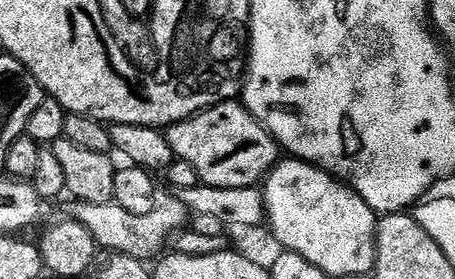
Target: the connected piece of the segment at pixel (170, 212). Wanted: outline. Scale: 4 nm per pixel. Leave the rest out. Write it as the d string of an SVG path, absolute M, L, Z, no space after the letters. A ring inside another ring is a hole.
M76 203L73 206L71 216L78 224L86 226L101 250L130 255L145 263L151 262L151 257L159 251L163 243L165 245L168 238L171 238L181 228L180 220L186 217L185 210L180 207L175 207L176 209L158 207L150 211L150 215L134 216L115 203L110 205Z

